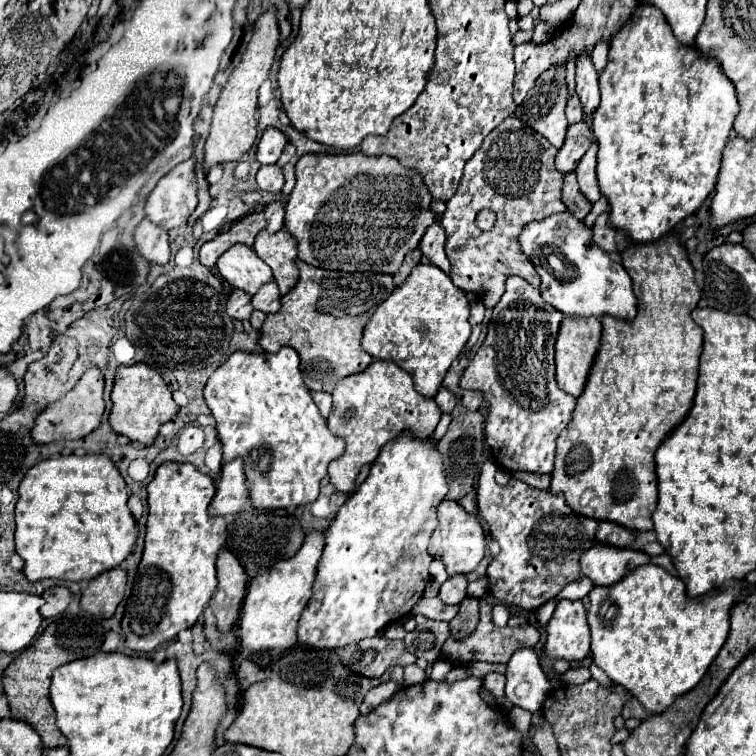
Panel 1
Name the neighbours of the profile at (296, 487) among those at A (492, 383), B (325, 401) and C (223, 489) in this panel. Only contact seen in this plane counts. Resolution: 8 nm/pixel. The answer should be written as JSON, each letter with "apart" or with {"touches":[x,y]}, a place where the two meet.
{"A":"apart","B":{"touches":[317,406]},"C":{"touches":[244,475]}}

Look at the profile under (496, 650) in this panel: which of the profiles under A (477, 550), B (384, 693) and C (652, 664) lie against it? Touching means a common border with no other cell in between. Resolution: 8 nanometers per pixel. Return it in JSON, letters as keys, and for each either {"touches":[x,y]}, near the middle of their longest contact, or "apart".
{"A":"apart","B":"apart","C":"apart"}

